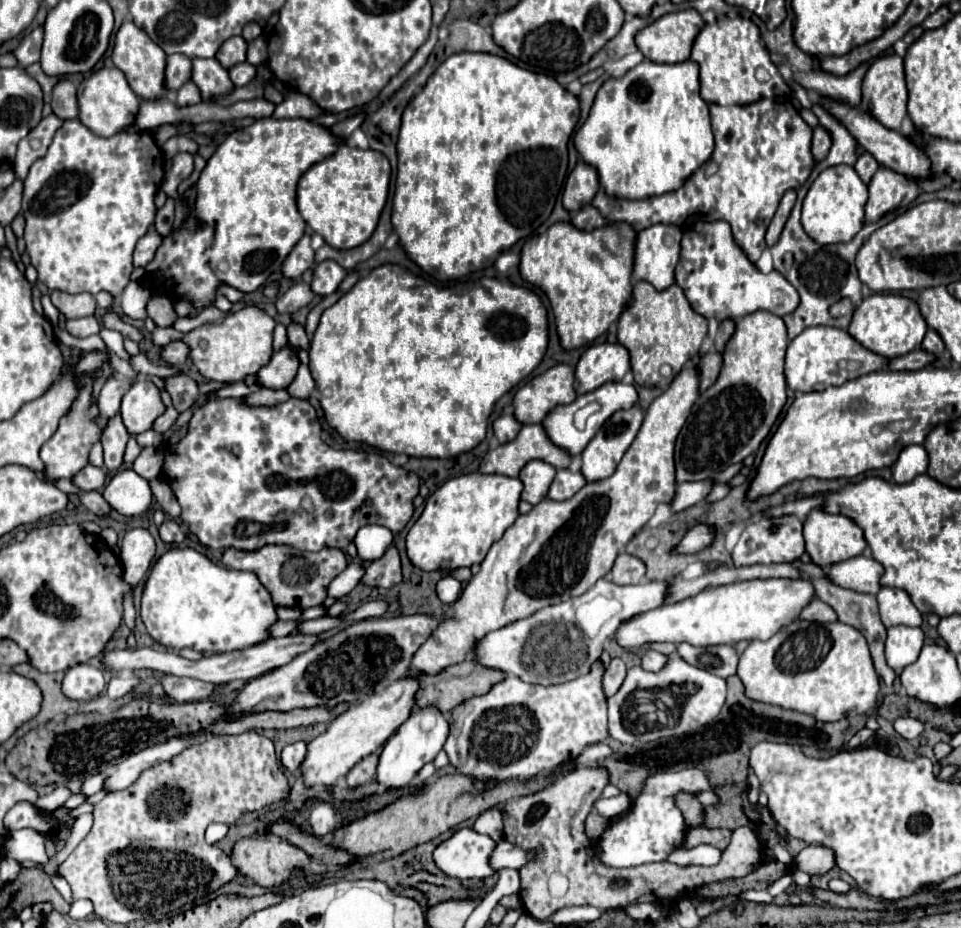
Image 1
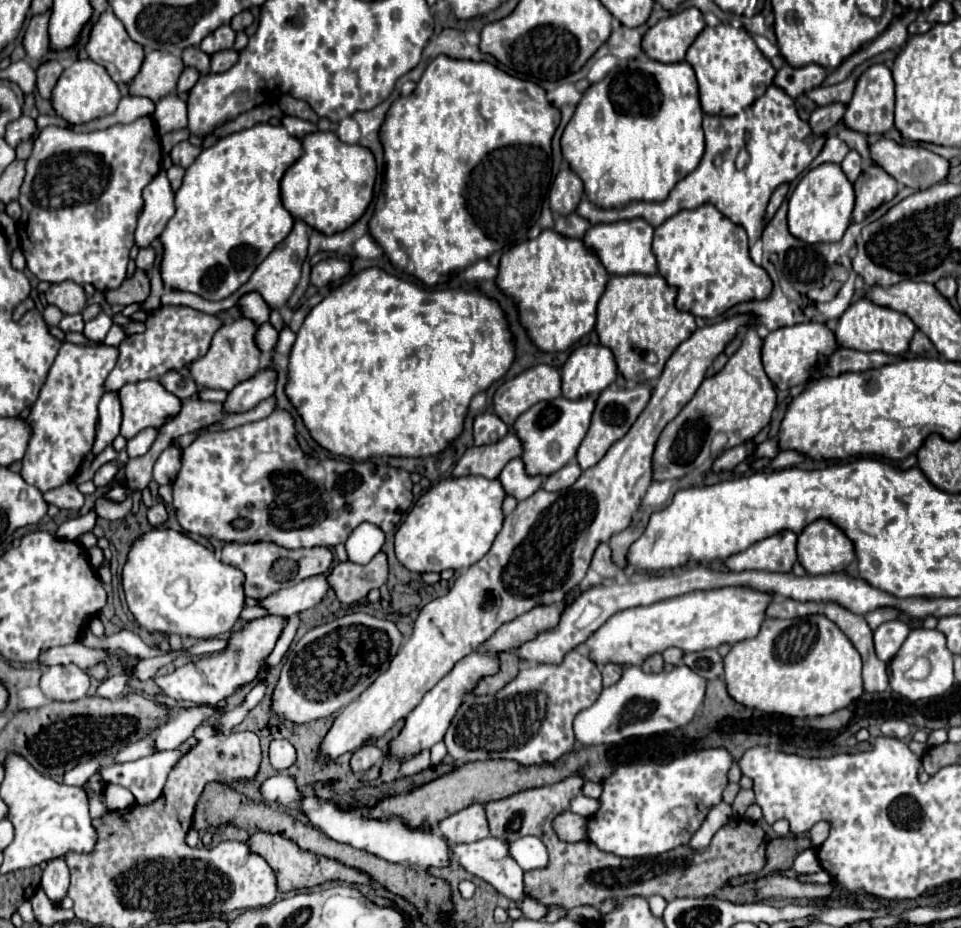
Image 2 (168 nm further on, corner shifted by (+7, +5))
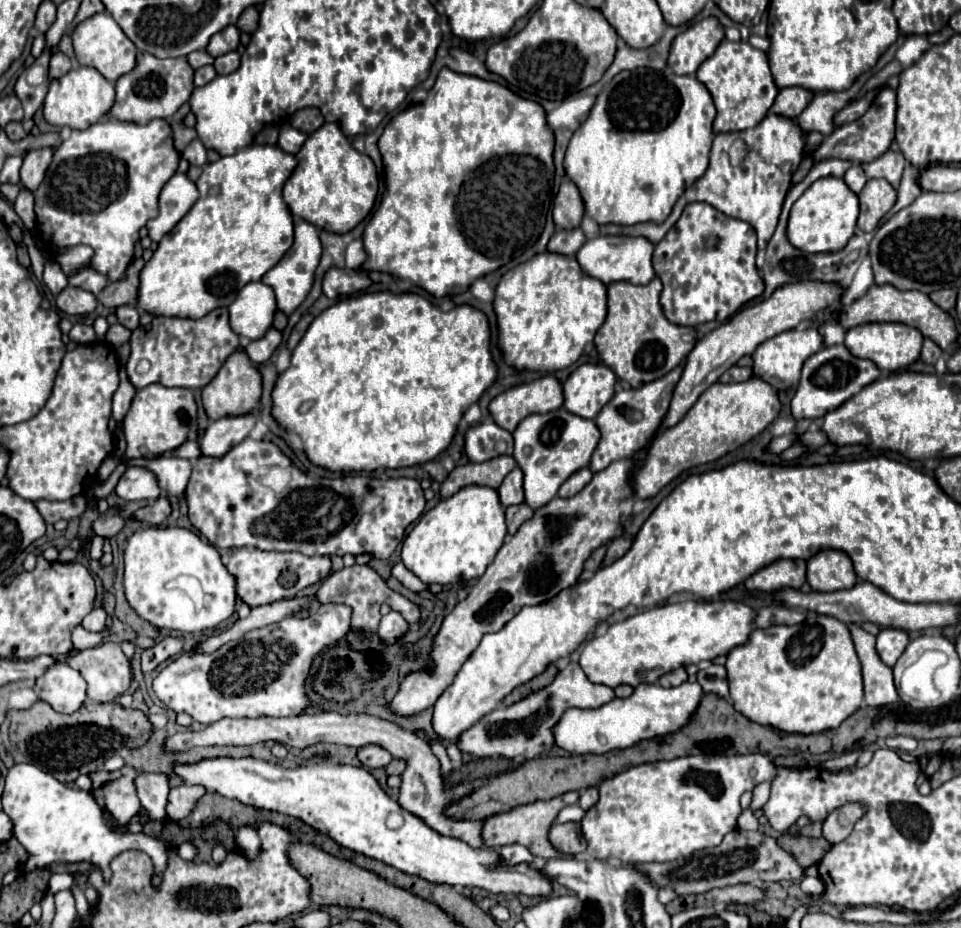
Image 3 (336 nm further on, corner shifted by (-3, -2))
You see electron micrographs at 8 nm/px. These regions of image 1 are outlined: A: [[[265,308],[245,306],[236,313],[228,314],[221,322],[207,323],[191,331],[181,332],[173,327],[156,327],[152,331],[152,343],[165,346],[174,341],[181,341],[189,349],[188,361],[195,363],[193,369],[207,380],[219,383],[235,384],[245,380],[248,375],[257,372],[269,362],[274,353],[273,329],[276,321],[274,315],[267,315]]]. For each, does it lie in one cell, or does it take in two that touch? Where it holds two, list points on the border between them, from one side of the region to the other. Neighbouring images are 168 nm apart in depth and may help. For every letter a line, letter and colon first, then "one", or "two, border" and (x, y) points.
A: one

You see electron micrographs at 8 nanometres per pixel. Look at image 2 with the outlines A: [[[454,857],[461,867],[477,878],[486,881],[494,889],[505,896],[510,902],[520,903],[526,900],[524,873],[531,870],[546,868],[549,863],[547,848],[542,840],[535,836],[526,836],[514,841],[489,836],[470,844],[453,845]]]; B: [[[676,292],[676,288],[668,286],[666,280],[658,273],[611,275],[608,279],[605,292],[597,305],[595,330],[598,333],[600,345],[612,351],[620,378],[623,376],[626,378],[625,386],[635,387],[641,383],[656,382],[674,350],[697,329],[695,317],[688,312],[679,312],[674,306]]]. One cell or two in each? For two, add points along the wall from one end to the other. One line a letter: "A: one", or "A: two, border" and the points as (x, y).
A: two, border (509, 841), (508, 850), (511, 857), (525, 872)
B: one

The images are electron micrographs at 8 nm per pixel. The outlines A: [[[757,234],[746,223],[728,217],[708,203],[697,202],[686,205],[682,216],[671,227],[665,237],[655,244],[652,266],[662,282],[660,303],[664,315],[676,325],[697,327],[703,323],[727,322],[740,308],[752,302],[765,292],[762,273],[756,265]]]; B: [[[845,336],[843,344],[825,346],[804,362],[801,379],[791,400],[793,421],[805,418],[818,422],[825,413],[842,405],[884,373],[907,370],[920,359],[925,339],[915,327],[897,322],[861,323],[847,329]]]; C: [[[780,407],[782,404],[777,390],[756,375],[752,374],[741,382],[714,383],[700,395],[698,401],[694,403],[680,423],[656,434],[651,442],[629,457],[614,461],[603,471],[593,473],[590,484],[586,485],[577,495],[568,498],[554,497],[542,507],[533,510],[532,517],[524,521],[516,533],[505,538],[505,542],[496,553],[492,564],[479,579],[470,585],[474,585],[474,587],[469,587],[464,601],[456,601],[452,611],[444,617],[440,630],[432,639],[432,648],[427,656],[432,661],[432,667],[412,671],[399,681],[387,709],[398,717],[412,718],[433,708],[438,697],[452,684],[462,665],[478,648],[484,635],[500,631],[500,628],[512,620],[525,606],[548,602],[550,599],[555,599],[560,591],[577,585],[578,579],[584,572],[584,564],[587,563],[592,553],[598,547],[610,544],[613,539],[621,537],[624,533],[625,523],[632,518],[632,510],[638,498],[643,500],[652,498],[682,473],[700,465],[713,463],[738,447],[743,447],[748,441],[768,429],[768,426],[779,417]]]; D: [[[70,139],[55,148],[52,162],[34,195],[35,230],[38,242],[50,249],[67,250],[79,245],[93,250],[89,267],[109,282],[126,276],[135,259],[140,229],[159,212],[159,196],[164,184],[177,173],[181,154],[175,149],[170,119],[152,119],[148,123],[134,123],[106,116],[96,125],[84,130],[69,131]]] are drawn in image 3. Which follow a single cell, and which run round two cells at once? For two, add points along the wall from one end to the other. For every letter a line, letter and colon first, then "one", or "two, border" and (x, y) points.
A: one
B: two, border (843, 344), (851, 354), (862, 358), (869, 358), (883, 373)
C: two, border (651, 442), (643, 464), (633, 475), (633, 488), (638, 497)
D: one

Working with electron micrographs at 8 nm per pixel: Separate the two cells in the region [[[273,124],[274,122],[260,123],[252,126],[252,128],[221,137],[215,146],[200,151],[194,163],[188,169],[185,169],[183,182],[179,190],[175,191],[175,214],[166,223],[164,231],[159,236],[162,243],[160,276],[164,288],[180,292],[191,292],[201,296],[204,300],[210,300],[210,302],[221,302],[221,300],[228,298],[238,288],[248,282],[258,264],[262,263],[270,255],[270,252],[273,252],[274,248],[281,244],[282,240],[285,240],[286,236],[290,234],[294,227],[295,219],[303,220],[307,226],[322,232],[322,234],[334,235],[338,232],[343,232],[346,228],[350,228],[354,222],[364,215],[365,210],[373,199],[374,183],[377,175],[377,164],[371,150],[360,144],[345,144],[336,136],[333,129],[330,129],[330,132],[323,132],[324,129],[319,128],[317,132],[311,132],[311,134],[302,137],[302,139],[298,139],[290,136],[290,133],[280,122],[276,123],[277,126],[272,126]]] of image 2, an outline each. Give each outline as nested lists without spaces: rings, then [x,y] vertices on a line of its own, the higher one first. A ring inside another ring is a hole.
[[[274,122],[260,123],[252,128],[241,130],[235,134],[230,134],[226,137],[221,137],[215,146],[206,148],[200,151],[194,163],[185,169],[185,175],[183,182],[178,191],[175,191],[175,214],[170,221],[166,223],[166,227],[162,234],[160,234],[160,242],[162,247],[162,262],[160,262],[160,276],[164,288],[168,290],[177,290],[180,292],[191,292],[204,298],[204,300],[210,300],[210,302],[221,302],[225,298],[228,298],[231,294],[234,294],[248,282],[250,276],[256,270],[258,264],[262,263],[270,252],[273,252],[274,248],[278,244],[282,243],[282,240],[286,239],[286,236],[290,234],[294,227],[295,219],[291,216],[290,212],[282,205],[282,199],[280,199],[280,182],[282,176],[284,176],[286,169],[290,168],[291,164],[294,164],[295,160],[302,154],[301,139],[290,136],[290,133],[284,128],[284,126],[278,122],[277,126],[272,126]]]
[[[319,128],[317,132],[302,137],[302,154],[298,160],[286,169],[280,182],[280,199],[282,205],[290,212],[294,219],[303,220],[307,226],[322,234],[334,235],[350,228],[354,222],[364,215],[365,210],[373,199],[374,183],[376,180],[376,162],[370,149],[360,144],[345,144],[335,131],[323,132]]]

